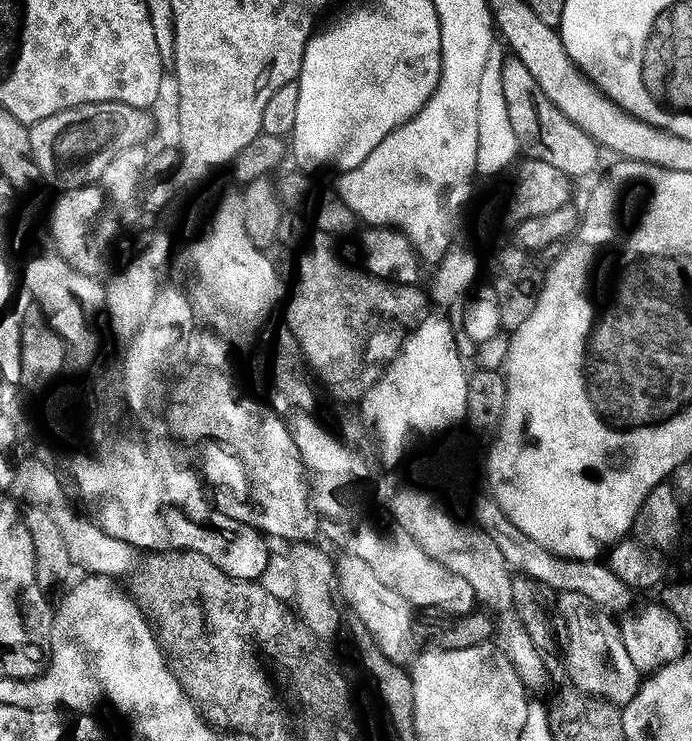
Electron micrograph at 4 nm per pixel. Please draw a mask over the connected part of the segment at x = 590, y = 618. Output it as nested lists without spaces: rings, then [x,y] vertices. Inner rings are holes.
[[[577,592],[559,593],[558,607],[564,618],[564,668],[577,688],[575,691],[608,700],[617,706],[629,704],[640,686],[642,672],[634,666],[630,654],[626,654],[617,621],[612,621],[615,619],[611,615],[597,610],[590,598]]]

